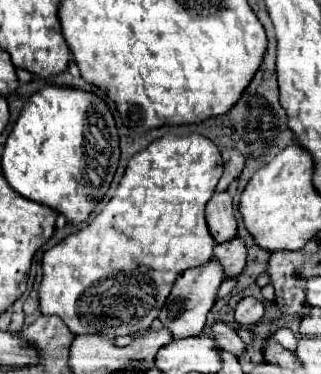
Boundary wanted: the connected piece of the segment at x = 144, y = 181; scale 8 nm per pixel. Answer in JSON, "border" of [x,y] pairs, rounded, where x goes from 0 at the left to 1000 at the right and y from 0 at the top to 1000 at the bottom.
{"border":[[[517,358],[511,369],[474,380],[455,401],[430,406],[405,433],[399,449],[386,460],[386,476],[374,487],[374,497],[361,503],[355,529],[330,545],[330,556],[249,620],[212,631],[206,642],[193,642],[187,652],[174,652],[162,668],[137,674],[131,690],[131,754],[125,754],[125,775],[118,775],[118,813],[125,813],[125,834],[143,845],[187,845],[199,856],[199,866],[218,877],[224,893],[318,893],[330,904],[368,904],[368,898],[405,898],[417,888],[436,882],[461,882],[474,856],[492,850],[555,733],[567,733],[586,717],[611,717],[629,711],[642,701],[654,701],[660,690],[660,663],[667,663],[667,642],[648,620],[642,604],[642,583],[636,583],[636,551],[654,535],[654,524],[667,519],[667,503],[679,492],[692,471],[692,422],[685,422],[685,401],[636,364],[617,358],[592,358],[592,364],[542,364],[542,358]]]}

